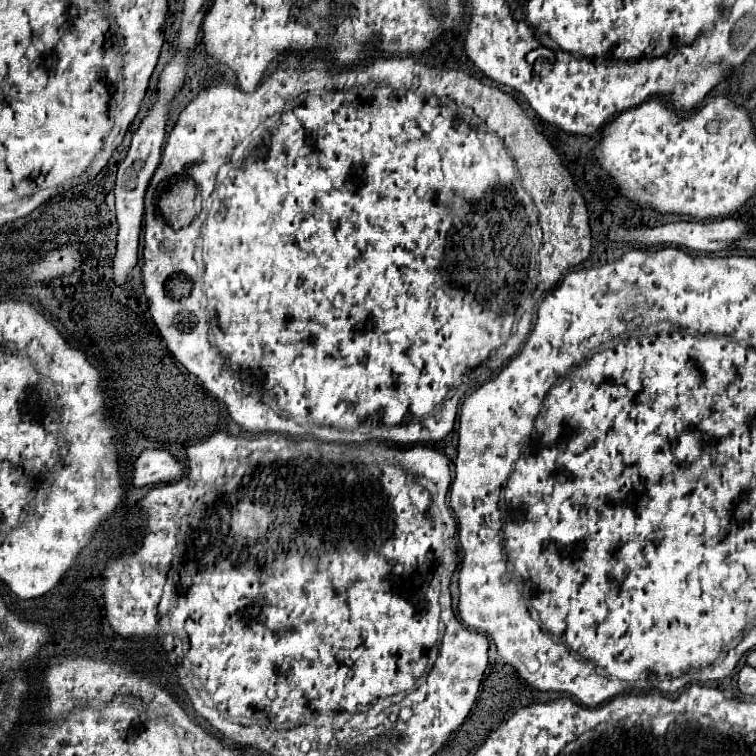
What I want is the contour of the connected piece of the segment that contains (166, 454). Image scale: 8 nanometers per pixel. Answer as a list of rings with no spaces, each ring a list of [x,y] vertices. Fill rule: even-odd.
[[[166,449],[144,451],[134,463],[132,483],[136,487],[146,487],[146,485],[156,485],[156,483],[176,481],[178,477],[184,475],[184,471],[186,467]]]

